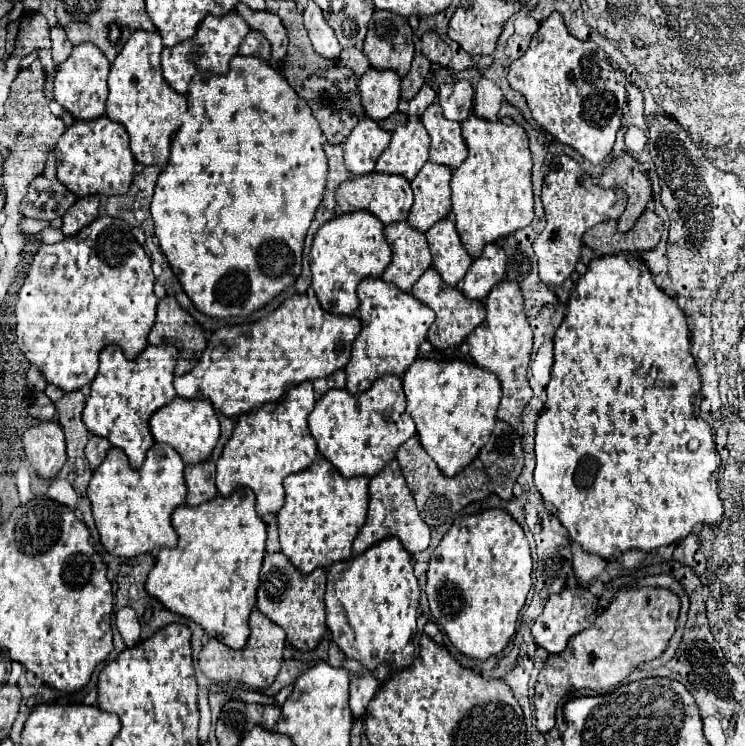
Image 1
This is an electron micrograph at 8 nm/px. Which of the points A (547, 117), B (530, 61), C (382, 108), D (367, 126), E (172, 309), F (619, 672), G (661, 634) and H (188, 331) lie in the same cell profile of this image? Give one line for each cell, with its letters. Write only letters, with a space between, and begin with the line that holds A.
A B
C
D
E H
F G

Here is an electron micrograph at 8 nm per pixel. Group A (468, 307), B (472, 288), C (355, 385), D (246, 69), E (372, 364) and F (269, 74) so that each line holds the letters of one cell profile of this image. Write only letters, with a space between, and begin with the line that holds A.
A
B
C E
D F

